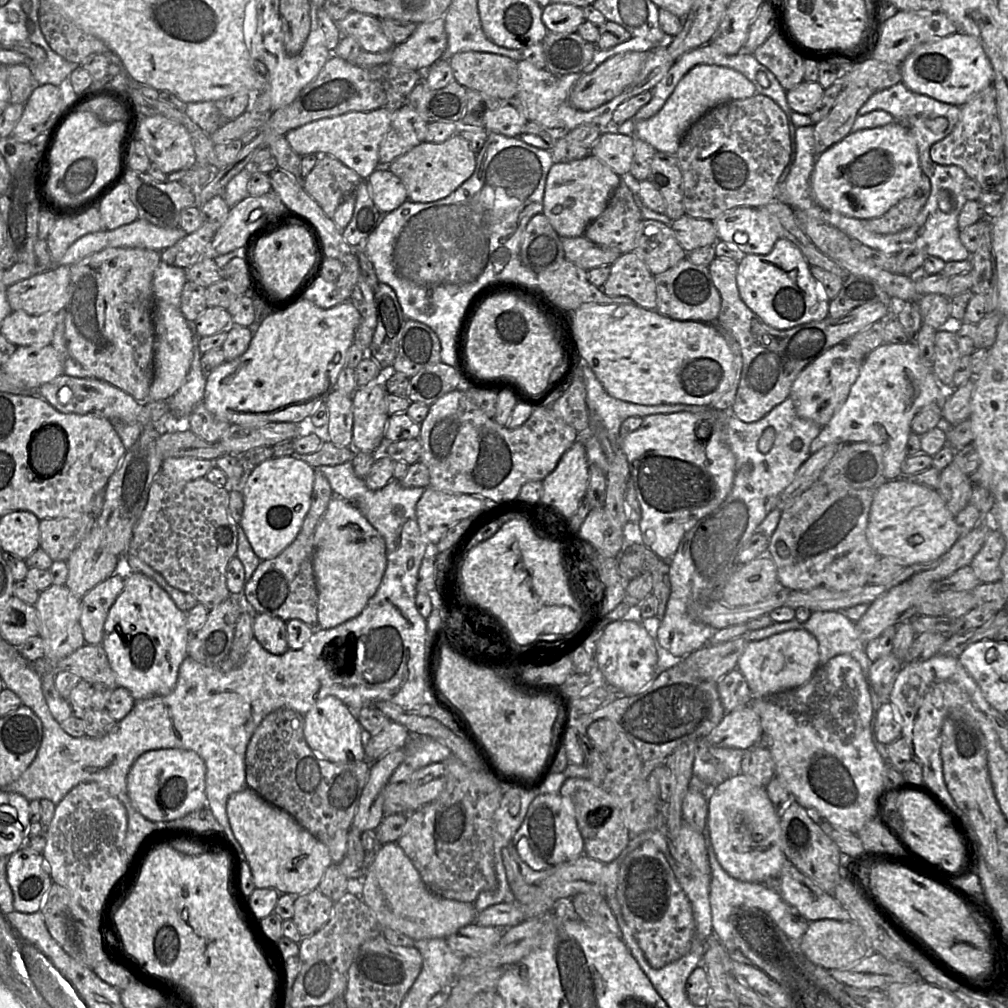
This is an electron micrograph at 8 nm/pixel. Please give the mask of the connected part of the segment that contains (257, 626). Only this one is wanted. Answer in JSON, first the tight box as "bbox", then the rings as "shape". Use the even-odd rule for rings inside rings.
{"bbox":[253,613,289,655],"shape":[[[257,613],[253,620],[254,638],[271,654],[281,655],[289,650],[286,621],[268,614]]]}

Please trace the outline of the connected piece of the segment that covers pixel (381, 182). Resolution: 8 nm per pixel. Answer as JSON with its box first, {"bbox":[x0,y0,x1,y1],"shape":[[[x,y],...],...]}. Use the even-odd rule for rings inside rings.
{"bbox":[367,169,408,214],"shape":[[[376,169],[367,179],[374,204],[383,214],[397,209],[408,200],[402,181],[389,170]]]}

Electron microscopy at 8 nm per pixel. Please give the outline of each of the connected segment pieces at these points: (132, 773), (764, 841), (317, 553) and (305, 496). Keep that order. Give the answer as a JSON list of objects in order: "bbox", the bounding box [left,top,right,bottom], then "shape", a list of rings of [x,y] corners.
[{"bbox":[127,749,207,823],"shape":[[[159,749],[142,754],[127,775],[127,795],[132,807],[152,823],[171,822],[207,806],[206,766],[194,751]]]},{"bbox":[707,772,787,883],"shape":[[[742,772],[717,785],[708,799],[707,833],[717,860],[733,878],[764,883],[779,877],[787,856],[782,848],[781,817],[766,788]]]},{"bbox":[313,497,387,629],"shape":[[[333,497],[314,533],[313,570],[318,590],[316,628],[331,629],[358,616],[376,593],[387,564],[381,534],[352,503]]]},{"bbox":[239,456,315,560],"shape":[[[293,456],[271,457],[257,465],[241,491],[243,512],[239,526],[261,560],[277,557],[301,531],[310,509],[315,468]]]}]

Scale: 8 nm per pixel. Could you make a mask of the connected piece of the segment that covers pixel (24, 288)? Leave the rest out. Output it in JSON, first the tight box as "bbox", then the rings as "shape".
{"bbox":[6,265,70,315],"shape":[[[59,265],[19,281],[6,290],[12,311],[29,315],[57,314],[68,303],[70,266]]]}

